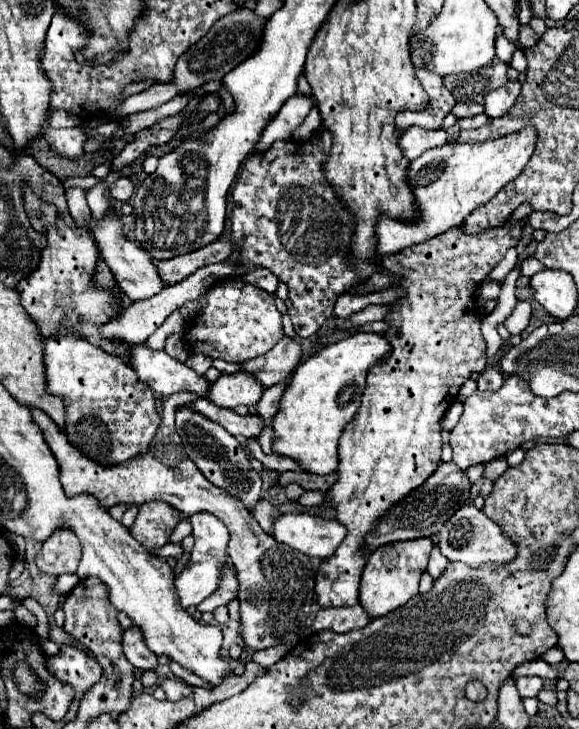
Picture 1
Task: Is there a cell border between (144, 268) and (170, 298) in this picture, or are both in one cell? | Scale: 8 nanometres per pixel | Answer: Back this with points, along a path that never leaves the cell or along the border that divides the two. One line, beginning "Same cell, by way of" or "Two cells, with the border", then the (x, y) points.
Two cells, with the border (128, 301), (154, 297), (156, 294), (162, 293), (162, 290), (164, 289), (165, 285)

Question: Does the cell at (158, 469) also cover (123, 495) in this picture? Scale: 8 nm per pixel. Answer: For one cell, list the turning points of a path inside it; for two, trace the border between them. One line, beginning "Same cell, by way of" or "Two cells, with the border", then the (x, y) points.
Same cell, by way of (138, 480)

